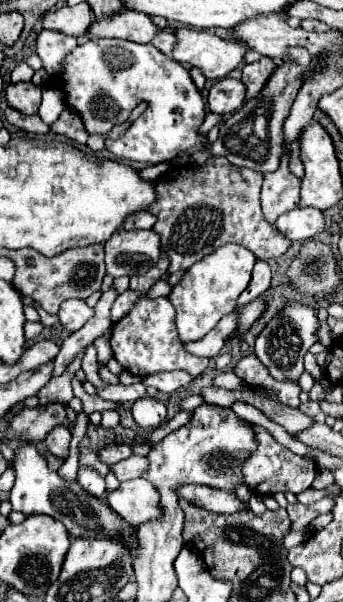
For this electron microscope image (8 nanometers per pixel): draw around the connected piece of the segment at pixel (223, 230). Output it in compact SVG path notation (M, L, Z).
M211 156L203 166L173 166L157 178L157 202L151 206L151 212L157 216L153 230L161 236L161 246L171 260L169 272L187 270L215 248L231 242L251 250L257 260L269 260L285 254L291 242L275 232L261 214L261 182L263 174L237 168L223 156Z

